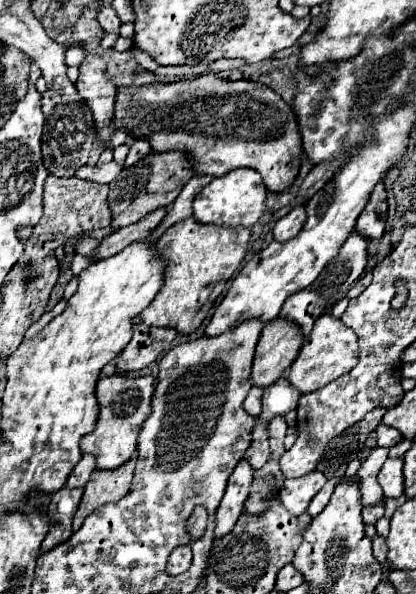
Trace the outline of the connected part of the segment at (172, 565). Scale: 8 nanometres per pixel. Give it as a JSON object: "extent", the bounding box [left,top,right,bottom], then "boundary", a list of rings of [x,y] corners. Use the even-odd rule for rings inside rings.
{"extent":[167,545,191,575],"boundary":[[[181,545],[173,549],[173,553],[167,559],[167,573],[169,575],[179,575],[191,567],[191,547]]]}

